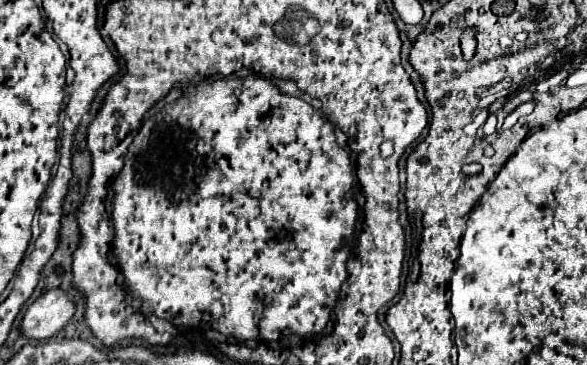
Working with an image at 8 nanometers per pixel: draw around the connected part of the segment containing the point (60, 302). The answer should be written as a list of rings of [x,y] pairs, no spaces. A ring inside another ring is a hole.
[[[50,289],[26,309],[22,319],[22,333],[36,341],[50,339],[72,319],[74,311],[76,305],[66,291]]]

